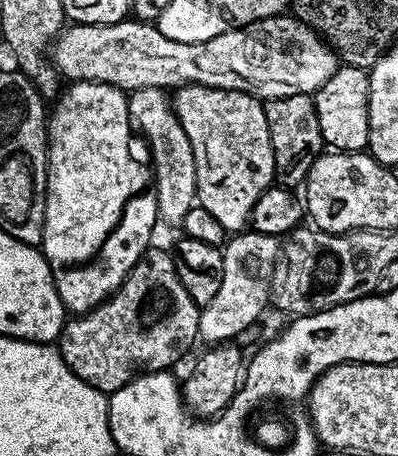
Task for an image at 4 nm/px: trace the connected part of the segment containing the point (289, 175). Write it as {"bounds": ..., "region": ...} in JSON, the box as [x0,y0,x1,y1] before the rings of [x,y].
{"bounds":[263,93,324,190],"region":[[[310,93],[272,97],[263,106],[269,123],[269,139],[273,147],[274,184],[298,190],[304,184],[315,160],[324,152],[321,123],[317,123],[317,107]]]}

